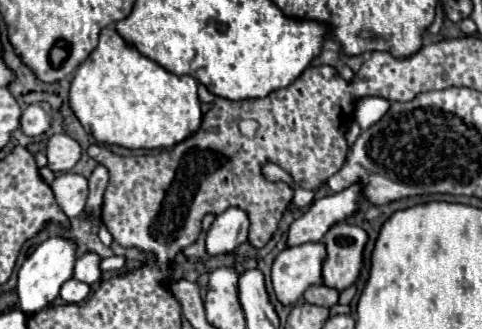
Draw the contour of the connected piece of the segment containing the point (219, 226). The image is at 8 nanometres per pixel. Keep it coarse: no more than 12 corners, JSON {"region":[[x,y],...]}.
{"region":[[230,207],[212,223],[206,249],[232,253],[248,239],[248,215]]}

